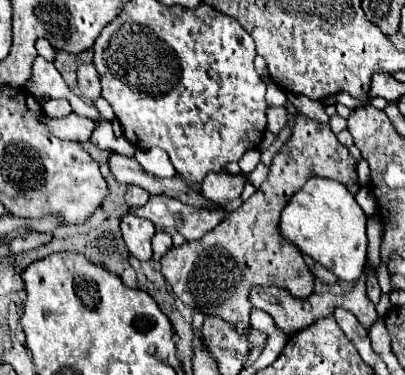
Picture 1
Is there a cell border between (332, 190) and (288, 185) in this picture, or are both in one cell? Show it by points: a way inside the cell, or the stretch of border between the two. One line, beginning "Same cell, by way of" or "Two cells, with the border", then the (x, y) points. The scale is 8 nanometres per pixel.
Two cells, with the border (280, 224), (281, 214), (286, 208), (287, 202), (312, 177), (323, 177), (339, 181), (351, 194), (354, 194)

